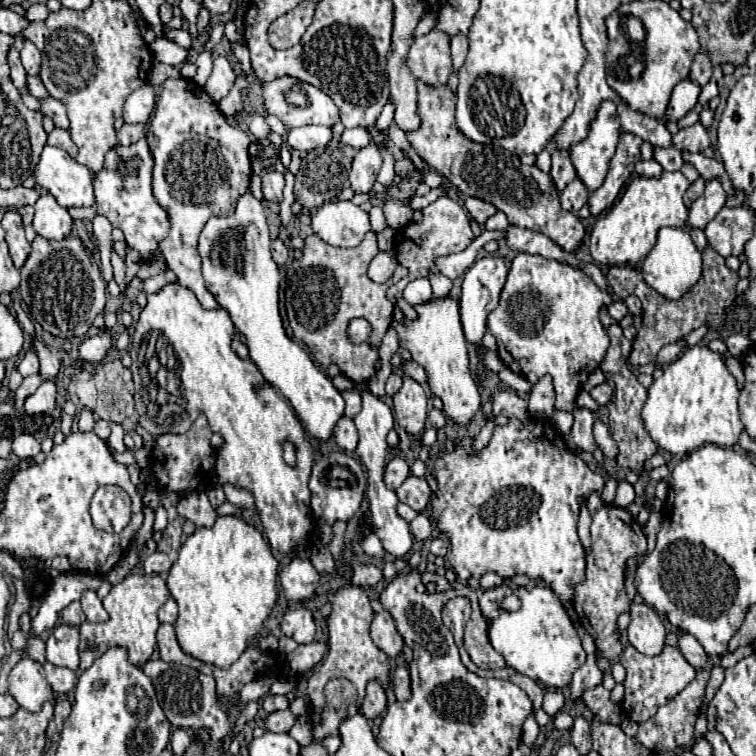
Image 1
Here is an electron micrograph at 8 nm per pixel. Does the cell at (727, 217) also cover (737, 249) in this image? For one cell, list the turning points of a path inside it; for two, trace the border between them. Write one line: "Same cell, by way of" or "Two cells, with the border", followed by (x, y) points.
Same cell, by way of (735, 239)

